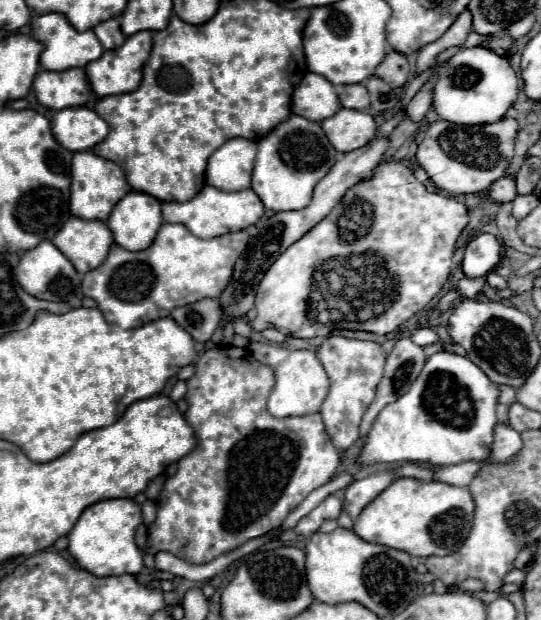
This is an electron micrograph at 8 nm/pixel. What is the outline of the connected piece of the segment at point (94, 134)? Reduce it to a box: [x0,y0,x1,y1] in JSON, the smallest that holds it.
[52,107,108,151]

